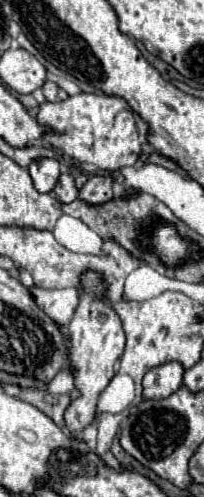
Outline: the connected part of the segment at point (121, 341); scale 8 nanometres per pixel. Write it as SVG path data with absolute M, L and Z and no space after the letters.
M85 272L81 278L81 292L79 292L79 306L75 310L75 316L69 324L71 330L71 350L69 350L69 364L71 374L75 382L75 390L79 392L77 398L71 398L71 404L65 410L65 426L69 434L81 432L87 426L93 424L97 418L97 402L101 392L107 388L111 378L115 376L115 362L123 354L125 348L125 334L121 328L121 320L117 314L103 302L97 302L95 298L105 294L105 282L95 272Z

